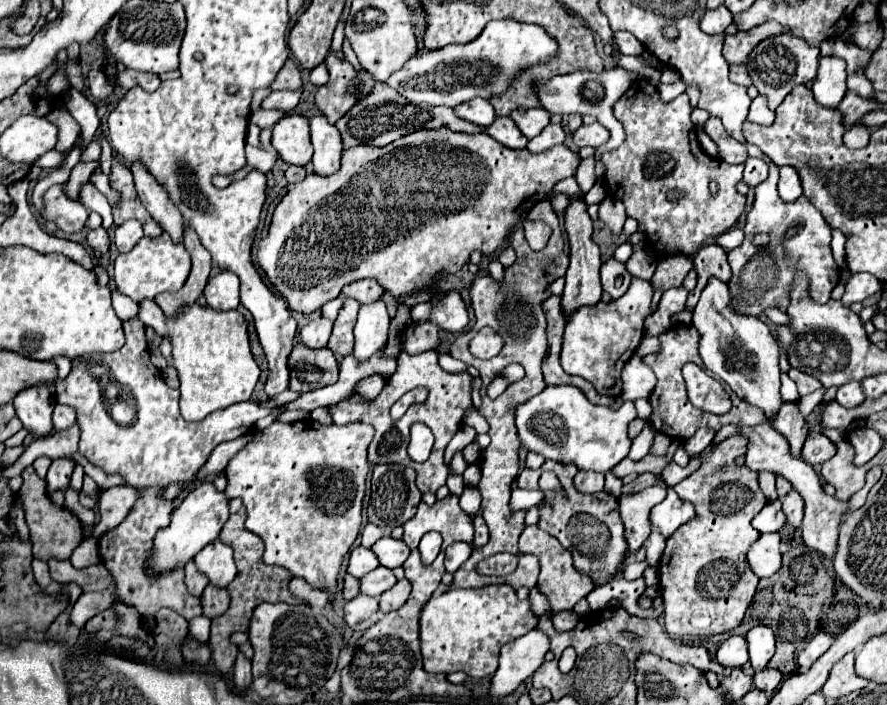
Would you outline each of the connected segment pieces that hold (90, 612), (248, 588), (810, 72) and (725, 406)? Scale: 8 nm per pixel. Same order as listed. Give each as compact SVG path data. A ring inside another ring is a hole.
M144 487L142 495L138 499L138 503L132 507L130 515L126 515L126 519L106 531L100 539L98 539L98 547L100 547L100 555L102 555L102 563L112 571L114 579L116 579L116 591L106 589L102 593L82 593L78 597L78 601L72 605L70 611L70 623L74 623L78 629L82 629L86 625L88 619L92 619L94 615L98 615L100 611L108 609L112 605L112 601L120 599L124 603L130 603L138 609L138 613L144 619L154 619L154 615L158 613L158 609L168 607L174 609L176 613L180 613L186 621L202 615L202 605L200 605L200 597L192 597L186 591L184 585L184 571L170 571L160 575L160 579L150 581L144 575L144 559L146 559L146 549L152 545L152 537L156 535L156 531L160 527L166 527L170 523L170 513L172 513L172 501L164 501L160 497L162 487Z
M232 499L230 501L230 519L224 523L222 531L220 531L220 541L230 545L234 549L234 561L238 565L238 573L234 577L234 581L226 587L226 591L230 593L230 609L212 619L212 631L210 631L210 649L212 649L212 663L214 663L214 671L226 679L230 679L232 669L234 669L234 661L238 657L238 647L234 647L230 643L230 635L234 631L248 631L248 623L252 617L252 611L264 603L276 603L276 601L286 601L286 603L302 603L298 599L294 599L288 591L288 581L290 581L290 573L278 565L266 565L262 559L262 551L264 551L264 543L258 535L254 535L252 531L248 531L244 527L244 519L246 519L246 511L240 499Z
M782 33L758 43L758 47L754 47L754 51L750 51L750 55L746 57L746 67L752 85L758 89L762 97L768 99L768 107L774 111L792 91L792 87L808 83L816 77L818 61L820 61L820 47L812 47L802 37L796 37L792 33Z
M694 363L684 365L684 381L688 389L688 399L692 401L694 407L716 415L724 415L730 411L732 403L724 387L710 375L706 375L698 365Z

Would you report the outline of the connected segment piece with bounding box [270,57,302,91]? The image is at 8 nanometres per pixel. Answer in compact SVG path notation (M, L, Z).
M292 57L286 61L282 71L278 73L278 79L270 87L272 89L288 89L288 91L298 91L302 87L302 75Z

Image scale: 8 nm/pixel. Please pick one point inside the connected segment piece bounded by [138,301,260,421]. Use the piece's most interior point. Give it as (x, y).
(211, 351)

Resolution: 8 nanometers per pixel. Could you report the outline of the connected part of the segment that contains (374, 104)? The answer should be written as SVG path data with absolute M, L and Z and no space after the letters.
M376 83L372 93L364 97L356 107L352 107L338 123L338 131L342 133L344 149L350 149L360 143L372 145L388 145L412 131L418 129L438 129L448 127L450 131L464 131L464 133L484 133L486 127L478 127L474 123L466 123L454 115L450 107L430 107L430 105L414 105L406 101L398 91L390 89L386 83Z

